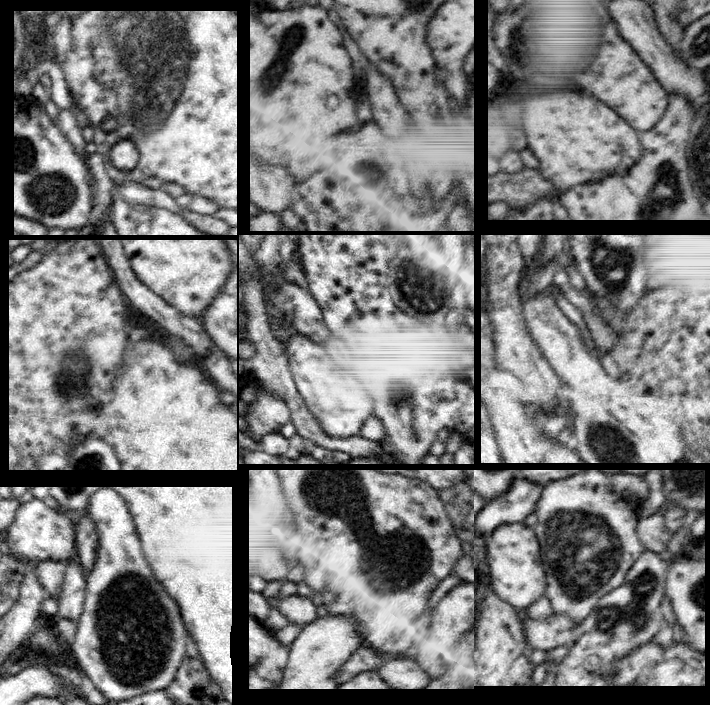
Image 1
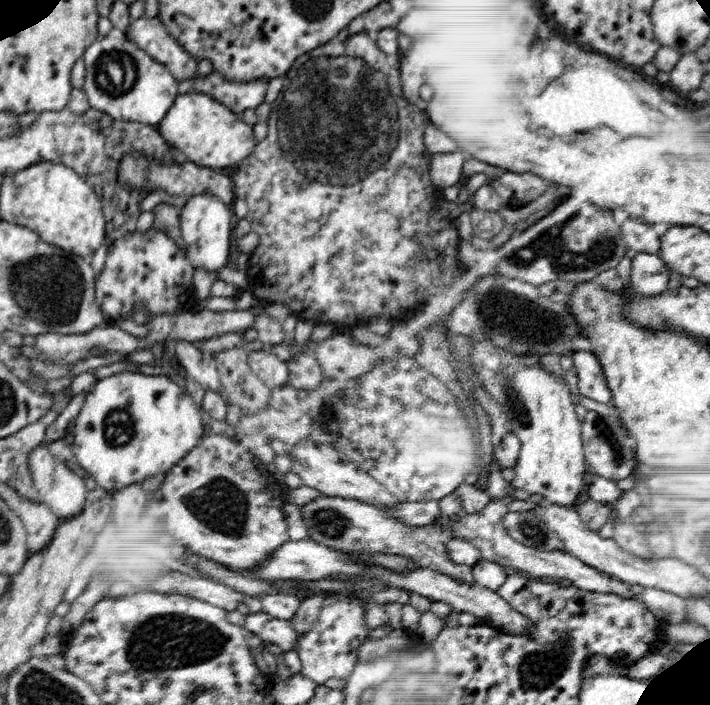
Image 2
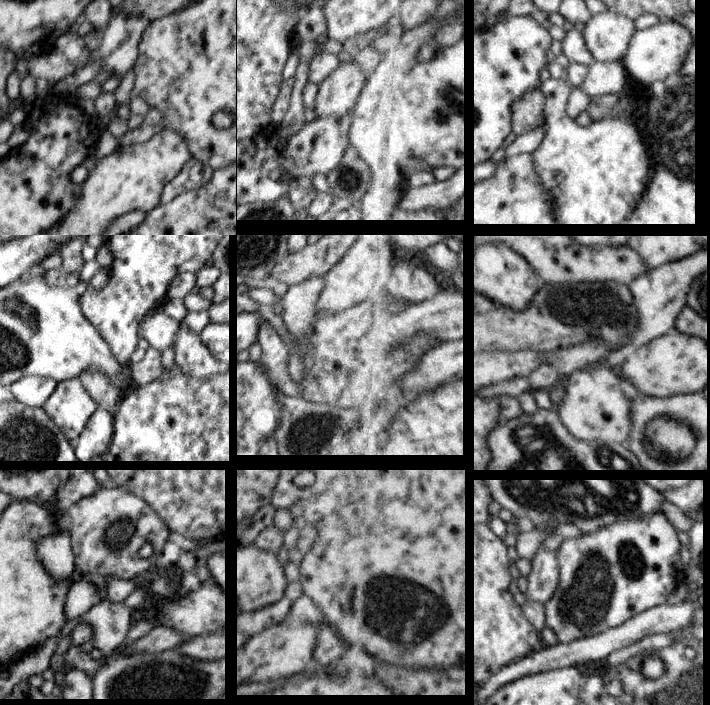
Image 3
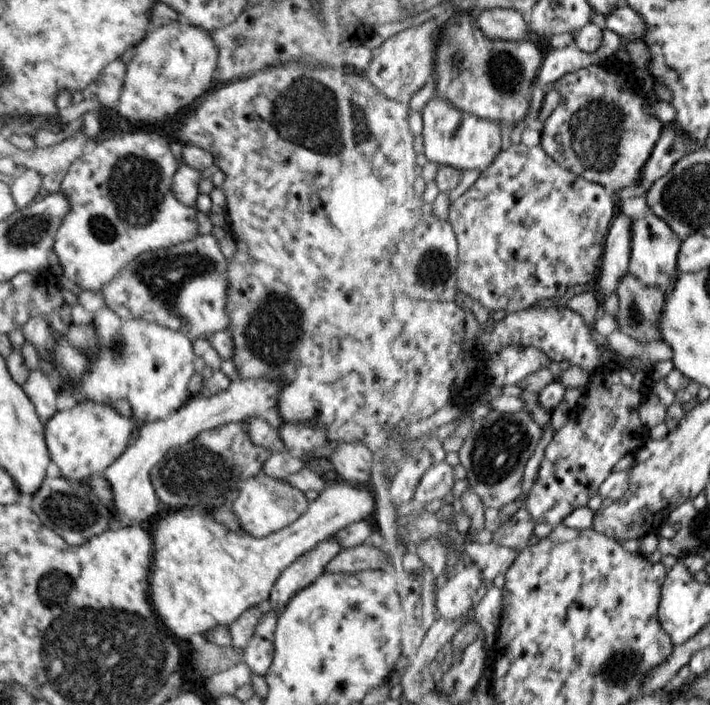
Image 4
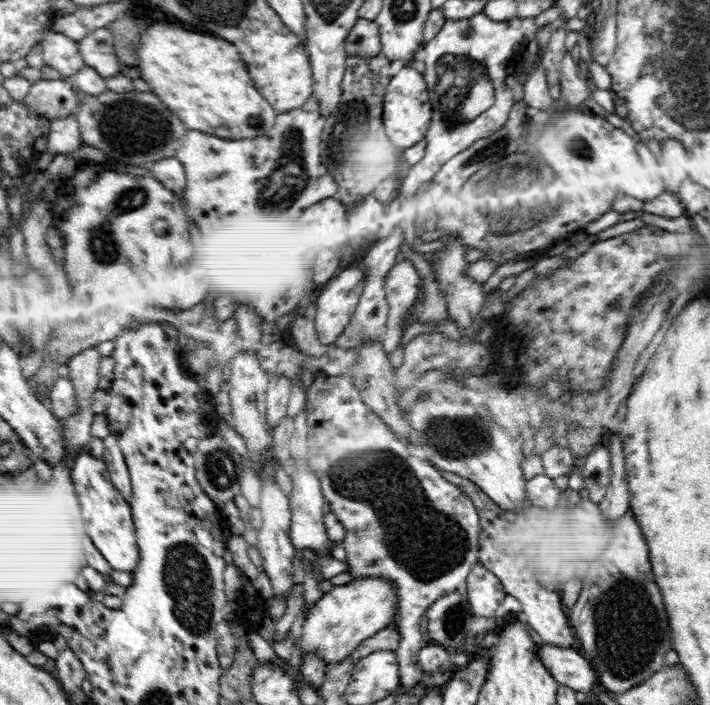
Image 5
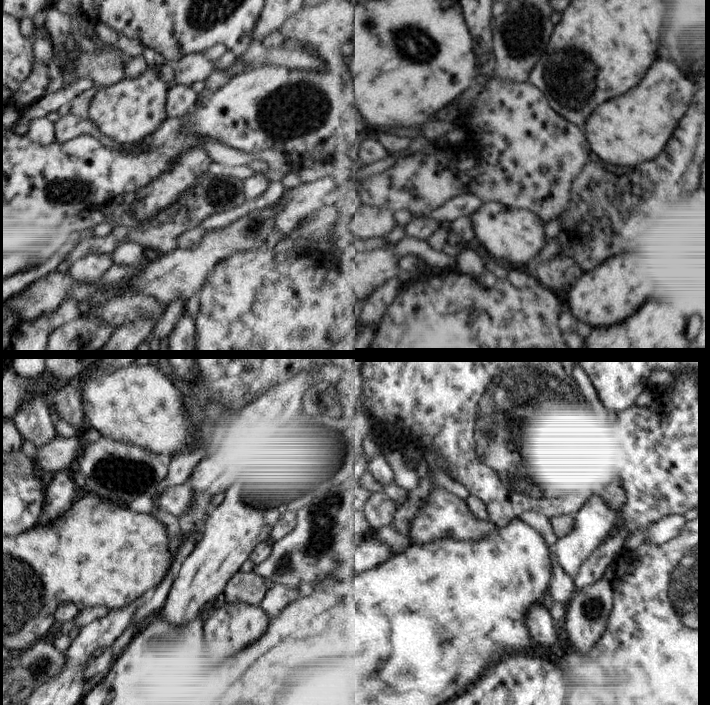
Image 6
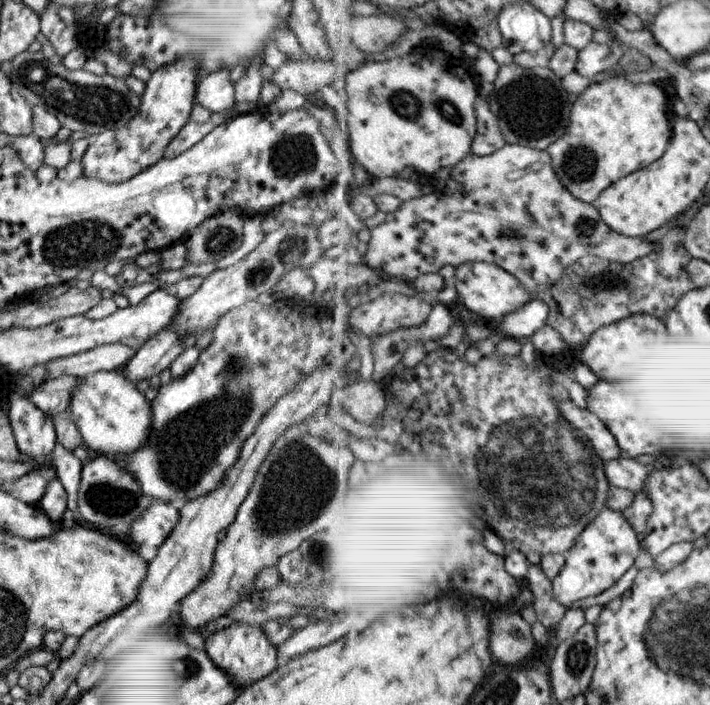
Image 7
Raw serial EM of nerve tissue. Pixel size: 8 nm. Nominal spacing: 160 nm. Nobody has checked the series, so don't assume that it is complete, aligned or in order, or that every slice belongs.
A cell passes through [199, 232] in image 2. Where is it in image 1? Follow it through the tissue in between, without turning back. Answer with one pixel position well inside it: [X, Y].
[461, 21]

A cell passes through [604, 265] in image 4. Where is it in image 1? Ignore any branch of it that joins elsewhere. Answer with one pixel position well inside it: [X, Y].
[401, 674]

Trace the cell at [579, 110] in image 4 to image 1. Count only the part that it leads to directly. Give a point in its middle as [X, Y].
[456, 614]

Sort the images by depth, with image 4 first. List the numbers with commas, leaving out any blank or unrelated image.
4, 3, 1, 5, 7, 6, 2

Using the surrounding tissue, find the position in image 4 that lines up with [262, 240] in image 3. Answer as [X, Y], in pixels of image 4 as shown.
[495, 450]

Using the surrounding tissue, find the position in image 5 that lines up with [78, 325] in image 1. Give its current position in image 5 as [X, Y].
[638, 313]

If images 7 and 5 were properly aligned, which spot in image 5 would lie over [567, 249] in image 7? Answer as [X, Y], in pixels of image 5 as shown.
[313, 145]

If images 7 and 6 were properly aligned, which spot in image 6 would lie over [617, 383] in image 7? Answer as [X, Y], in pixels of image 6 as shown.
[606, 319]

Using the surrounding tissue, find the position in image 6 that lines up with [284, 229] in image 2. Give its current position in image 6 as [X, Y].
[483, 305]

